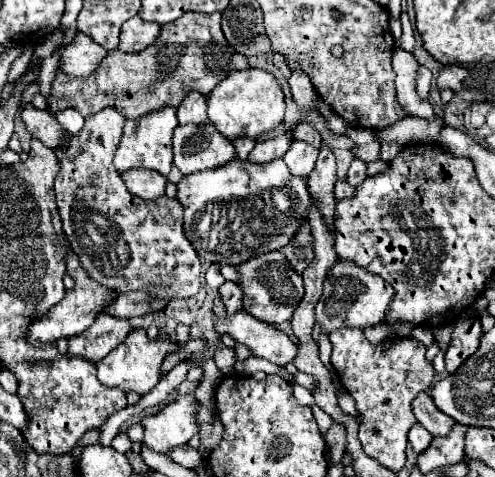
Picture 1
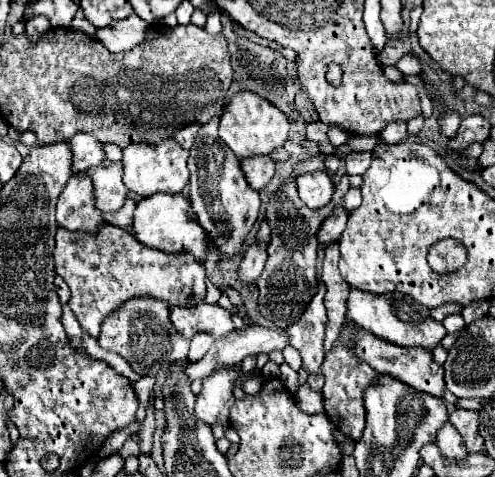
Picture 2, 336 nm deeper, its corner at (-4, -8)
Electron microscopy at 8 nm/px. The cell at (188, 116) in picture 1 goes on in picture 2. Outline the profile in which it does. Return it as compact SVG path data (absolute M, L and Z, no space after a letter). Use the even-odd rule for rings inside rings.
M189 124L189 126L181 128L173 138L175 138L175 140L177 140L185 150L189 150L189 148L191 148L191 144L193 144L193 140L195 140L197 130L199 130L199 124Z

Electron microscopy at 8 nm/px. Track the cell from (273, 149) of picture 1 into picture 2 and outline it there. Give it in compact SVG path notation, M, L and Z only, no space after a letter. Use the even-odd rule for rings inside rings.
M253 156L249 160L241 160L241 170L245 174L247 184L253 190L263 190L265 184L271 180L275 164L271 156Z

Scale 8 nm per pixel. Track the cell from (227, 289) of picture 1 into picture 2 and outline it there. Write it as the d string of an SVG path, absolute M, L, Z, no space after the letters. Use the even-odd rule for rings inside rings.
M253 242L247 252L245 252L245 258L241 260L239 264L239 276L245 284L249 282L257 282L257 278L261 276L263 272L263 266L265 266L265 260L267 260L267 246L263 242Z

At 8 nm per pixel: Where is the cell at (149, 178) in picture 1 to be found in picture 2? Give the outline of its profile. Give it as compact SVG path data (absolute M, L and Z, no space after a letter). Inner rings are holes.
M105 160L97 168L87 168L81 176L89 176L93 180L93 196L101 212L117 212L123 206L127 188L121 182L121 164Z

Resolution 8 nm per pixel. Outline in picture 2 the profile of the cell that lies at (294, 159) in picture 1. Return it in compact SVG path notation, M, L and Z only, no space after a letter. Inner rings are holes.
M309 172L297 178L297 190L305 206L317 210L331 202L335 186L325 172Z

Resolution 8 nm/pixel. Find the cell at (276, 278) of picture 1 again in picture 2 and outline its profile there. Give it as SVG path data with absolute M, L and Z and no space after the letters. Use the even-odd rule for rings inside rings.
M343 326L341 330L343 338L353 338L355 336L355 352L359 356L359 360L365 360L369 366L373 366L377 372L381 374L391 374L393 378L405 382L407 386L413 386L419 392L427 392L431 396L441 398L445 392L445 382L443 382L443 366L437 366L433 362L433 356L429 350L423 348L401 348L395 344L389 344L385 340L377 340L377 336L359 330L359 332L351 332L347 326Z

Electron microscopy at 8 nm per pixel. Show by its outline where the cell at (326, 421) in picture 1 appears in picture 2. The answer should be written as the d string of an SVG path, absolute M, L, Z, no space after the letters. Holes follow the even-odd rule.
M301 384L297 394L295 394L295 402L297 406L307 412L307 414L315 414L315 412L323 412L323 396L319 392L313 392L309 388L309 384Z

